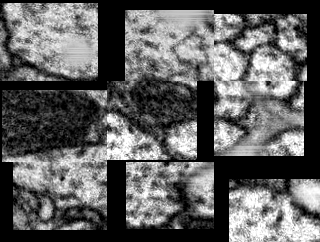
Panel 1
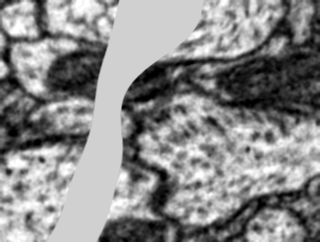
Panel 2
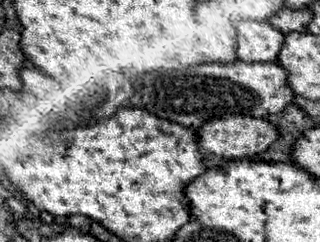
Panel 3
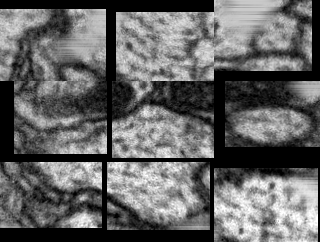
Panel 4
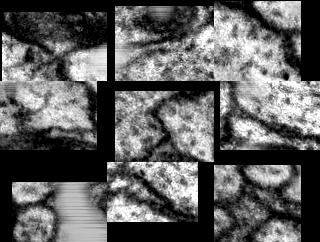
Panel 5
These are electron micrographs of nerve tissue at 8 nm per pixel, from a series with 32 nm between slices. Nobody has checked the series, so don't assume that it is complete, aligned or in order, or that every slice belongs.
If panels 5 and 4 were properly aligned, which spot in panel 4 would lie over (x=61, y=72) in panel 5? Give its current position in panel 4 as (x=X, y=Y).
(x=234, y=129)

